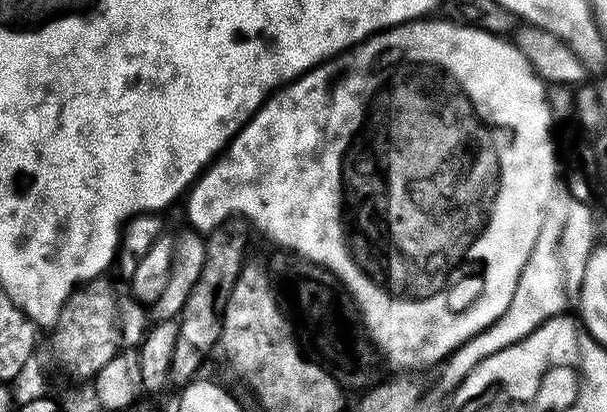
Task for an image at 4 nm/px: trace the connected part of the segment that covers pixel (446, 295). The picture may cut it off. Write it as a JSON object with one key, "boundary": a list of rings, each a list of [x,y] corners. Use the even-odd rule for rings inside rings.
{"boundary":[[[413,20],[403,26],[381,30],[351,50],[345,50],[343,54],[301,74],[295,82],[277,89],[267,102],[260,105],[256,115],[233,136],[226,153],[192,183],[186,195],[188,222],[192,225],[189,227],[195,233],[207,236],[239,216],[249,223],[252,221],[278,245],[301,254],[301,259],[314,262],[335,274],[355,298],[367,337],[376,341],[375,349],[383,360],[385,358],[390,365],[397,366],[400,372],[420,372],[416,370],[444,362],[460,345],[494,324],[506,312],[523,266],[535,241],[539,239],[547,206],[558,186],[556,146],[552,143],[554,123],[548,107],[548,91],[515,41],[456,20],[428,21],[432,20]],[[436,66],[444,70],[449,88],[460,90],[460,102],[436,102]]]}

